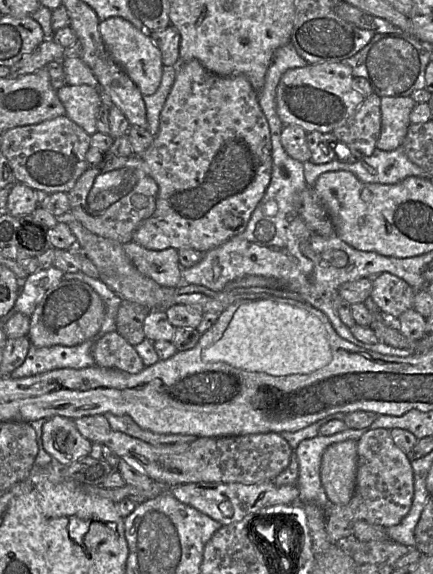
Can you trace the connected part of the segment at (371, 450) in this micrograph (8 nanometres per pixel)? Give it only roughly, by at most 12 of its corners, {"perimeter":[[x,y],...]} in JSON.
{"perimeter":[[377,428],[357,441],[356,486],[329,504],[332,543],[356,521],[398,525],[414,496],[410,454]]}

